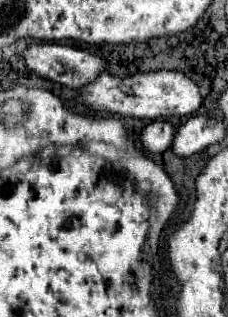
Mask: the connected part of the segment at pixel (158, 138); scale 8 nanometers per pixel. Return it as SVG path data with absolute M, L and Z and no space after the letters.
M154 121L142 131L142 145L150 153L162 153L170 149L170 141L174 141L176 127L168 121Z

